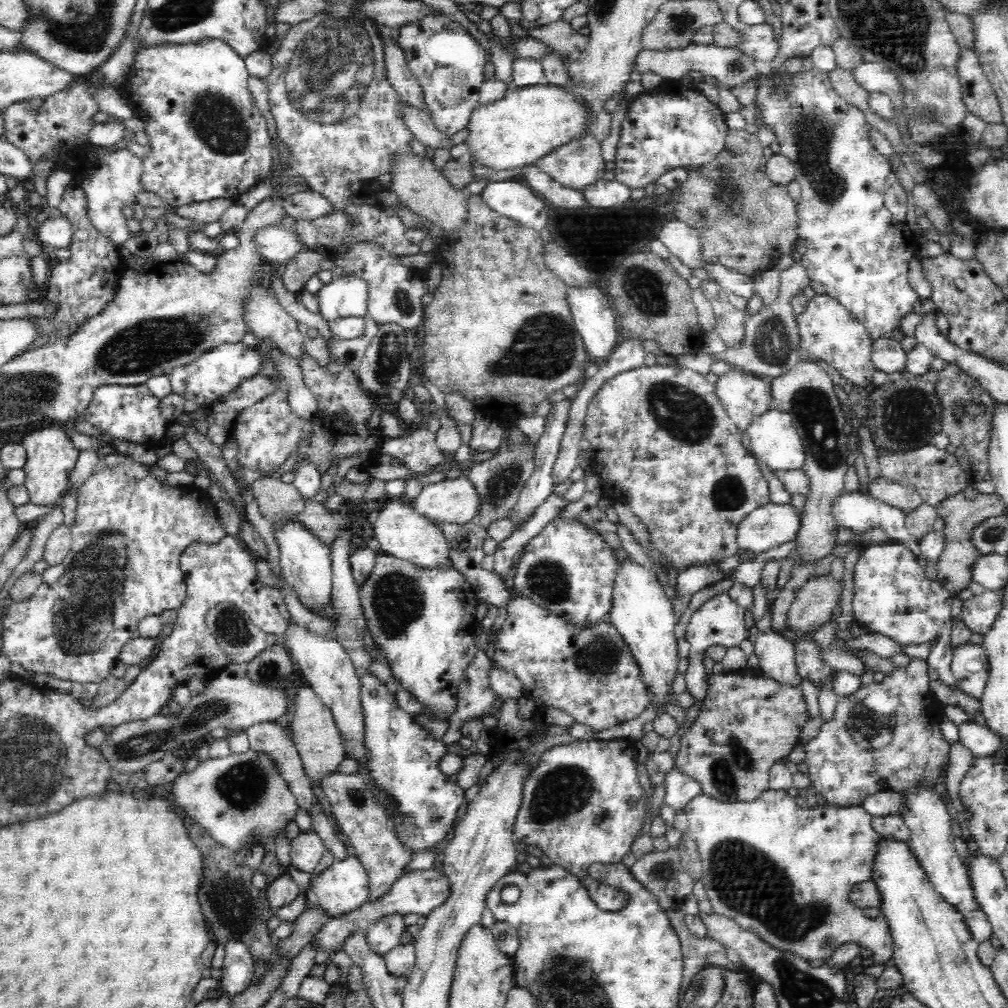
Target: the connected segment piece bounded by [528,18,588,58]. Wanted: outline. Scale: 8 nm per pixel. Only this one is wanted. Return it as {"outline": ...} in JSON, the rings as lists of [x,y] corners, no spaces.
{"outline":[[[562,18],[556,22],[550,22],[546,26],[528,30],[528,37],[550,47],[552,52],[560,58],[578,54],[588,44],[587,37],[581,36],[579,32],[573,30],[571,25],[564,22]]]}

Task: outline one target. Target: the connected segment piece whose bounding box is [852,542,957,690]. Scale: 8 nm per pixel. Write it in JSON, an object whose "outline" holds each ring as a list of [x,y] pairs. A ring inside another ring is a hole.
{"outline":[[[889,542],[880,546],[874,544],[868,549],[863,549],[856,561],[853,572],[854,598],[852,605],[854,609],[854,619],[860,624],[864,624],[870,632],[886,635],[892,640],[899,642],[902,646],[912,644],[922,644],[923,642],[932,642],[931,650],[933,656],[929,659],[929,666],[936,668],[939,680],[952,690],[956,688],[956,677],[951,671],[951,662],[953,651],[950,648],[949,640],[952,630],[952,598],[950,593],[942,588],[937,580],[929,579],[924,574],[924,569],[917,563],[917,559],[906,546]]]}

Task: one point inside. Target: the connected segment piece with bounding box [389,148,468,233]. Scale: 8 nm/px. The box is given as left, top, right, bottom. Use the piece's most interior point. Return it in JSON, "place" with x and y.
{"place":[418,184]}

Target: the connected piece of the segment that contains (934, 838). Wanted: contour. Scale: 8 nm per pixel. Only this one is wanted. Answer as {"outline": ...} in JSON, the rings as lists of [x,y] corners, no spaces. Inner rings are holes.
{"outline":[[[916,788],[908,794],[902,794],[906,806],[902,810],[902,816],[910,827],[910,844],[916,853],[916,857],[928,875],[928,881],[932,883],[935,891],[952,905],[956,912],[962,915],[967,931],[972,939],[979,945],[989,942],[994,936],[994,929],[986,913],[982,910],[979,900],[974,896],[968,869],[964,867],[962,858],[956,853],[953,845],[953,837],[950,828],[950,814],[944,805],[941,796],[934,790]]]}

